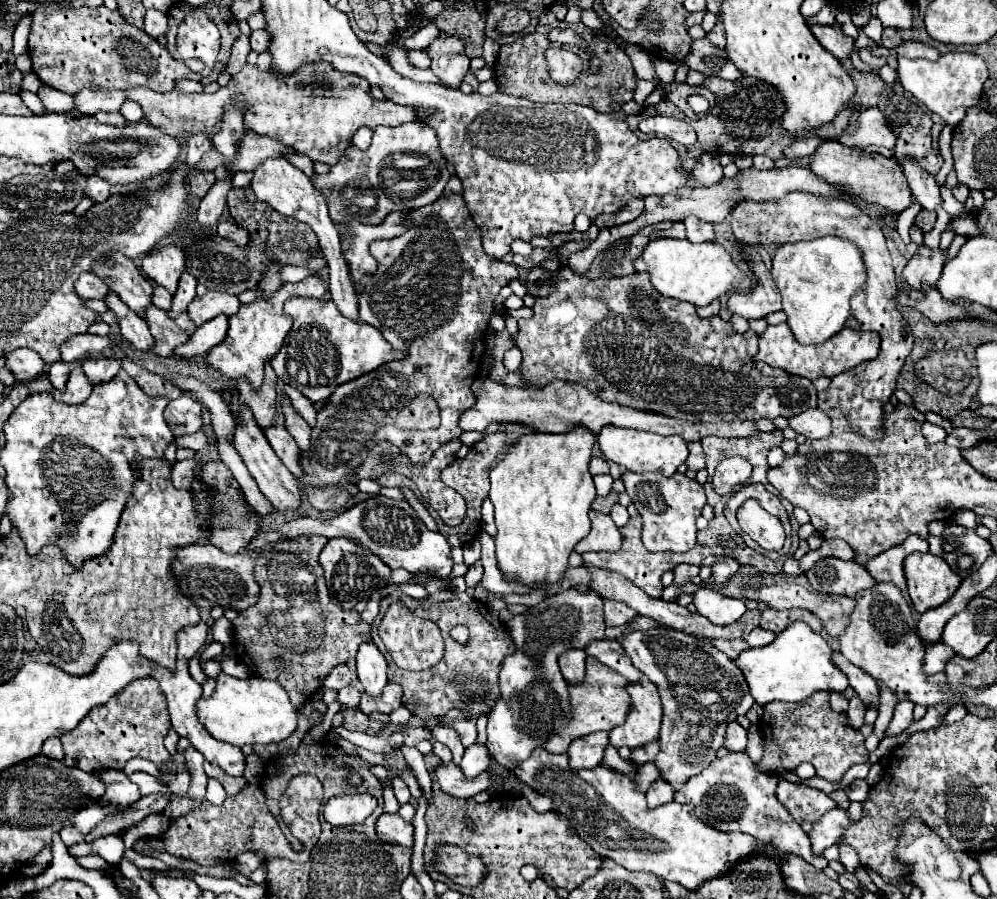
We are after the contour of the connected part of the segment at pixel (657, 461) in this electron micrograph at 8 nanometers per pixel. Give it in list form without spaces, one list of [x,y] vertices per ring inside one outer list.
[[[605,426],[597,434],[599,448],[603,452],[603,458],[609,462],[615,462],[631,472],[657,472],[661,470],[665,476],[675,474],[675,470],[687,460],[687,444],[679,436],[659,436],[651,432],[639,432],[631,428],[617,428],[617,426]]]

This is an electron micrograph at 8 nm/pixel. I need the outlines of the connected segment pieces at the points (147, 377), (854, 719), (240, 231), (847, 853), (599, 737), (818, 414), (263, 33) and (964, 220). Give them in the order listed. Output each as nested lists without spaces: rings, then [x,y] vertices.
[[[123,360],[123,370],[125,370],[131,378],[135,378],[135,382],[139,384],[139,388],[141,388],[147,396],[165,396],[165,398],[171,398],[171,400],[181,396],[181,390],[179,390],[175,384],[167,382],[163,376],[159,376],[159,374],[155,374],[155,372],[149,372],[149,370],[137,366],[137,364],[131,362],[131,360]]]
[[[851,698],[849,700],[849,710],[847,710],[847,716],[849,716],[849,722],[853,728],[861,728],[863,726],[863,716],[865,716],[865,710],[867,706],[863,706],[863,702],[859,702],[859,698]]]
[[[219,222],[217,224],[217,234],[221,238],[227,238],[231,242],[235,242],[237,246],[247,246],[249,244],[249,234],[243,226],[235,224],[235,222]]]
[[[839,844],[839,850],[841,850],[841,858],[839,858],[839,862],[843,864],[843,868],[845,868],[849,874],[855,874],[857,868],[861,866],[861,862],[859,862],[855,850],[853,850],[851,846],[847,846],[847,844]]]
[[[595,732],[583,738],[577,738],[571,742],[567,756],[569,756],[569,766],[573,770],[583,770],[583,768],[595,768],[603,760],[603,750],[609,744],[607,732]]]
[[[811,408],[805,410],[803,414],[791,416],[789,426],[797,434],[803,434],[805,438],[827,438],[831,434],[831,420],[819,408]]]
[[[255,30],[251,34],[251,50],[253,52],[265,52],[269,46],[269,32],[267,30]]]
[[[965,212],[965,216],[955,218],[953,228],[955,228],[955,234],[965,234],[965,236],[979,236],[981,234],[979,226],[975,226],[975,218],[967,212]]]

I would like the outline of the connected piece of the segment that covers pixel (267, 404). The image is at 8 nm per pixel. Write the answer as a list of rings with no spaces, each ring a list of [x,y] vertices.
[[[271,364],[265,366],[265,380],[259,390],[253,390],[247,380],[239,380],[237,392],[243,398],[243,404],[251,410],[257,426],[261,430],[271,428],[275,416],[275,400],[277,400],[277,376]]]

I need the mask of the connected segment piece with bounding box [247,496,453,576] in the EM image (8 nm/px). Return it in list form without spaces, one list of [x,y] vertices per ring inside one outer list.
[[[373,496],[361,504],[347,508],[343,514],[335,516],[333,520],[321,522],[315,518],[295,518],[282,525],[270,525],[261,529],[258,537],[254,538],[247,548],[252,551],[263,549],[267,544],[276,543],[281,536],[295,538],[303,534],[317,534],[325,538],[345,536],[355,540],[359,546],[371,550],[379,556],[389,568],[405,568],[407,572],[433,572],[439,576],[449,576],[453,568],[451,560],[451,546],[447,544],[445,536],[439,532],[427,530],[427,526],[415,516],[415,510],[405,500],[391,500],[385,496]]]

